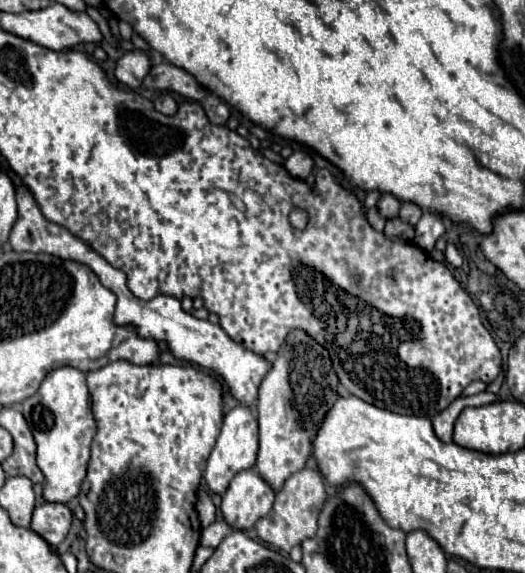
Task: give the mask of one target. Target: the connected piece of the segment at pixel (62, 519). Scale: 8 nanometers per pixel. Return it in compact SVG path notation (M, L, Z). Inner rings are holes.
M43 502L33 512L31 528L39 536L43 536L53 548L57 548L65 540L65 536L69 532L71 518L73 518L73 512L67 508L67 504Z

